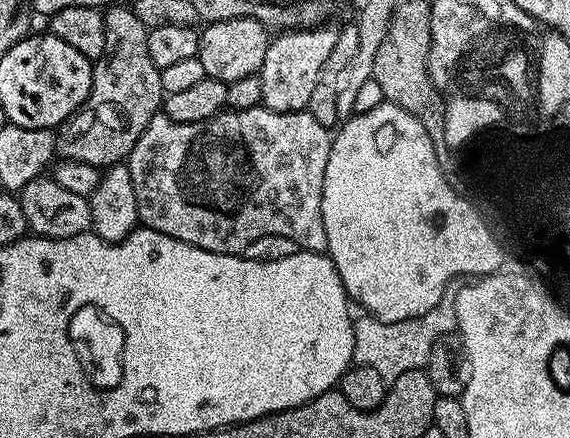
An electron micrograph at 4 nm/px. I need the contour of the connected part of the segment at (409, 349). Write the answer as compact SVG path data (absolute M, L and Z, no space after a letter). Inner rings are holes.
M452 297L442 298L431 312L402 322L380 322L372 316L361 316L353 323L353 362L358 366L375 368L386 379L393 381L403 372L428 367L429 357L436 342L455 330L457 304Z

